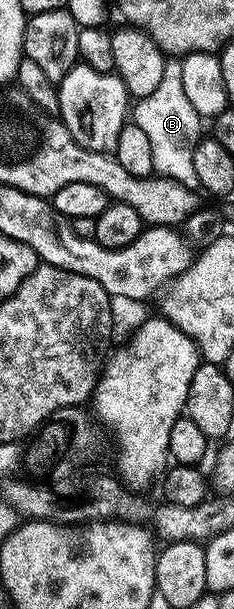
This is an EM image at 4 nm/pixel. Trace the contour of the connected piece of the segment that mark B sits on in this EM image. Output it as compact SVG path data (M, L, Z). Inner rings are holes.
M166 60L163 80L159 82L159 87L155 87L151 95L140 98L132 106L131 121L147 134L147 140L151 142L154 170L160 176L169 177L188 189L196 190L198 184L193 156L197 142L203 137L203 132L201 133L203 118L195 111L195 107L191 107L191 102L183 92L183 71L180 60Z

